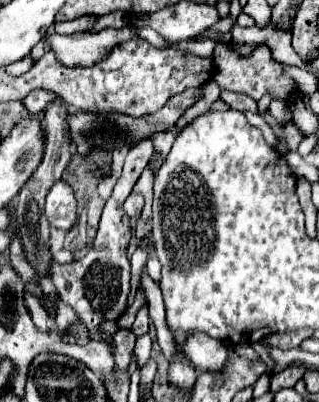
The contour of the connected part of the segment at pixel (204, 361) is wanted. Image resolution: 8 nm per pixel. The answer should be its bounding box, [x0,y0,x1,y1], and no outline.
[181,333,229,371]

